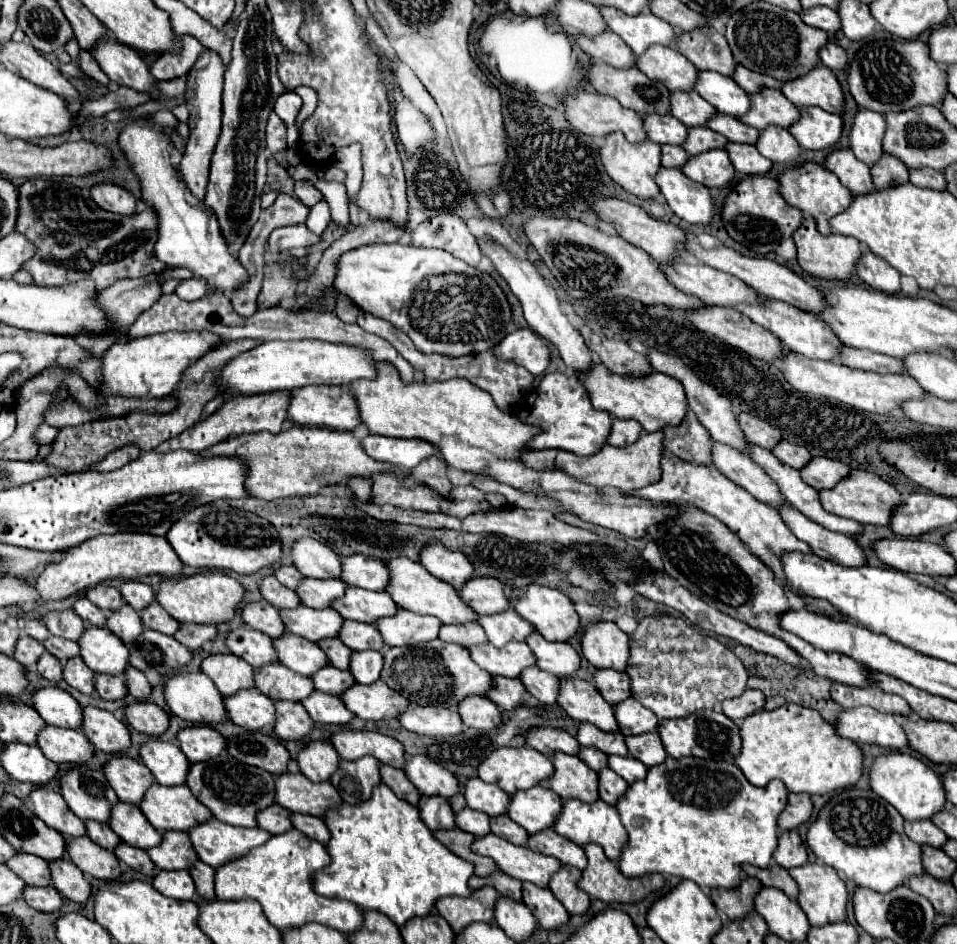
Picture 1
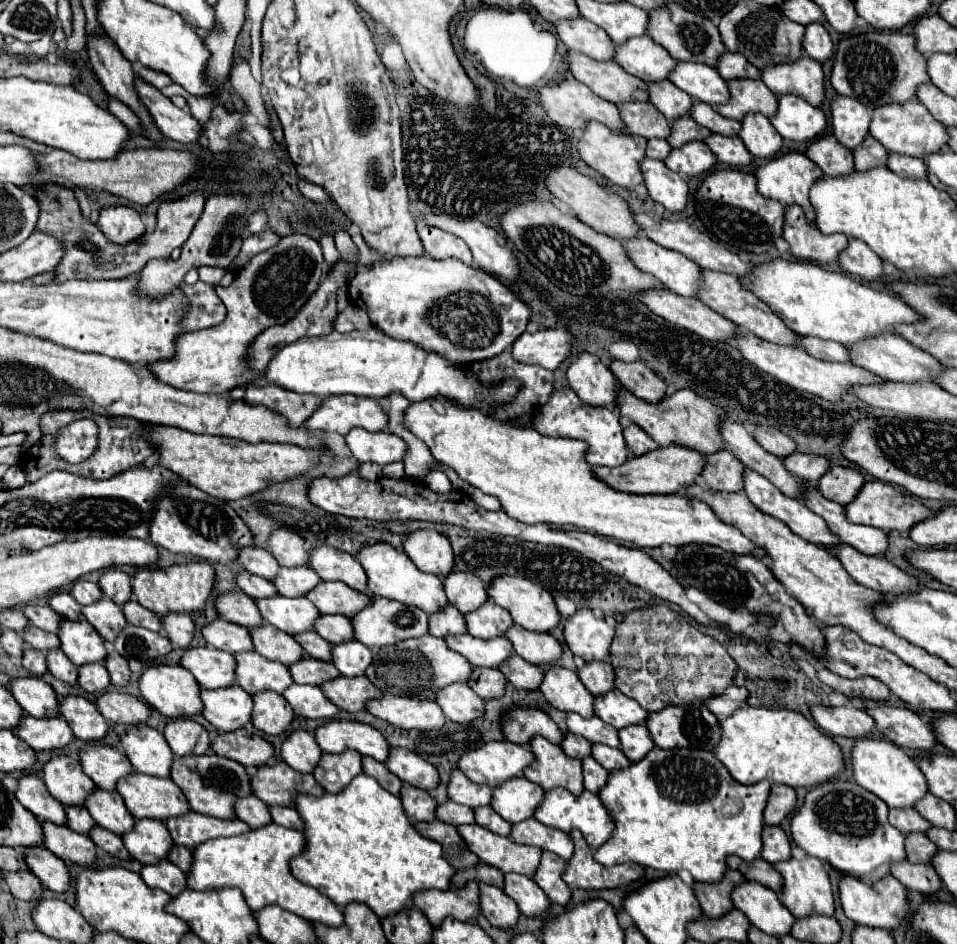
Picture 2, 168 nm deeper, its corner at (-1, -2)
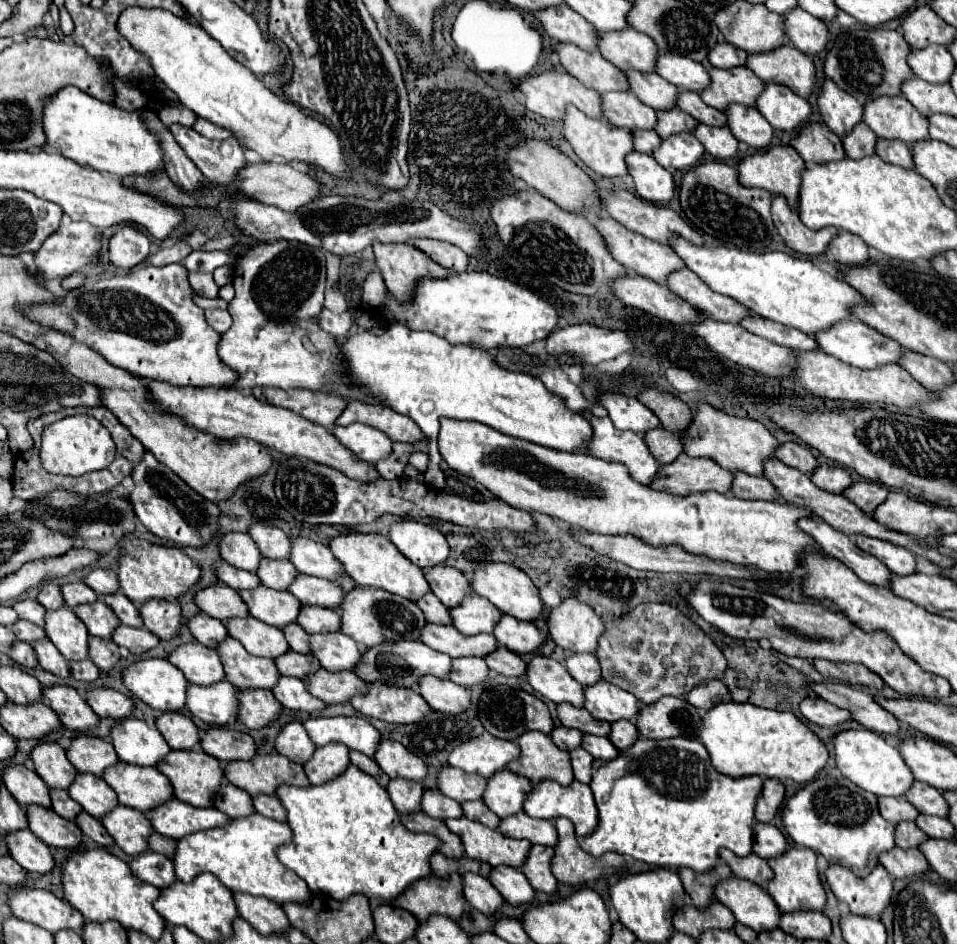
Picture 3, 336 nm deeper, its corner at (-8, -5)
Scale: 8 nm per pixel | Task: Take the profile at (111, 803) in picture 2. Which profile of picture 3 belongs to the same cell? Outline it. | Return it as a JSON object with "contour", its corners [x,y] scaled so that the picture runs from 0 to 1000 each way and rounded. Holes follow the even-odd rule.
{"contour":[[[80,819],[70,840],[87,855],[87,859],[97,863],[99,868],[103,868],[106,863],[122,855],[120,838],[116,838],[116,834],[106,823],[99,823],[99,821]]]}

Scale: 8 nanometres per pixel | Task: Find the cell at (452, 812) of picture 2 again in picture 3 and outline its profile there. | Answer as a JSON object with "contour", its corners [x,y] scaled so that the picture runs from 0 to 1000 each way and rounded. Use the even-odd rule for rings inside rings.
{"contour":[[[444,836],[440,846],[440,857],[455,868],[467,868],[467,865],[484,865],[482,853],[473,846],[467,846],[459,836]]]}

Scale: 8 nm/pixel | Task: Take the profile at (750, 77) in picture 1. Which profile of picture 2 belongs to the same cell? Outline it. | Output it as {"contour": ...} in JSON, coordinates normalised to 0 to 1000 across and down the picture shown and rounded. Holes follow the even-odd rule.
{"contour":[[[757,55],[757,59],[750,66],[750,76],[757,85],[775,85],[775,83],[790,83],[786,68],[780,66],[777,59]]]}

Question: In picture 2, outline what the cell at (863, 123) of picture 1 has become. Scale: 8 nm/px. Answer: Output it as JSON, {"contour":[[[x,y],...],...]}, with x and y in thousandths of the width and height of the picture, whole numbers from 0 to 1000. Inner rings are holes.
{"contour":[[[874,104],[869,108],[869,138],[876,150],[888,159],[899,155],[907,144],[909,119],[892,104]]]}

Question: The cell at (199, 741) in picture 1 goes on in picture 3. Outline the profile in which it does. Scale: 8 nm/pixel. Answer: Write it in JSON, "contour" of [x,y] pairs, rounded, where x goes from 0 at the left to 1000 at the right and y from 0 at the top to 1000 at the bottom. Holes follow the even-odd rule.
{"contour":[[[170,755],[162,762],[162,770],[179,793],[204,793],[208,789],[208,772],[191,755]]]}

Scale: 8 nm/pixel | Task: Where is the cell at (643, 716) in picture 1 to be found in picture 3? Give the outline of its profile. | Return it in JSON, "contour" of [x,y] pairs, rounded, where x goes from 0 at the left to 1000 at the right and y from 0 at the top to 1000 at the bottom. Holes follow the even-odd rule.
{"contour":[[[626,721],[609,730],[611,734],[611,751],[630,764],[645,764],[645,762],[664,762],[668,747],[664,736],[638,726],[634,721]]]}

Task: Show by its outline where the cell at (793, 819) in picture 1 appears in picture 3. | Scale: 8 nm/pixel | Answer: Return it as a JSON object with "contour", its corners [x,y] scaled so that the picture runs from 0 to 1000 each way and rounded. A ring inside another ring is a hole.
{"contour":[[[797,825],[797,842],[793,842],[789,851],[789,868],[795,872],[804,872],[818,853],[818,846],[818,829],[814,825]]]}

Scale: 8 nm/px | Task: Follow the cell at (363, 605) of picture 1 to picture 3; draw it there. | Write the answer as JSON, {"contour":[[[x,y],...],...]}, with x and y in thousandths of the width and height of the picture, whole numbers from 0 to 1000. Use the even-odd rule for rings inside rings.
{"contour":[[[310,609],[310,613],[306,613],[300,626],[306,628],[319,641],[335,641],[335,643],[352,643],[361,632],[350,615],[323,609]]]}

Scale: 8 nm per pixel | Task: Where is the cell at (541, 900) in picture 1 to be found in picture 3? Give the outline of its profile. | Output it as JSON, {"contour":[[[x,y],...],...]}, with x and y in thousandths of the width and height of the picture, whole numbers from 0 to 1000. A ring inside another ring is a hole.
{"contour":[[[521,916],[521,918],[513,921],[513,927],[509,931],[526,948],[526,952],[530,957],[534,957],[534,959],[553,957],[557,952],[557,948],[559,948],[557,940],[553,938],[553,933],[544,925],[544,921]]]}

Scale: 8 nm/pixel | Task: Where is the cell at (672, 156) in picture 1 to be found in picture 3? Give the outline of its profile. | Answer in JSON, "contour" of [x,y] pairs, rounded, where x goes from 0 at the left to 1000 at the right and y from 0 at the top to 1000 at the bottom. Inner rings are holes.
{"contour":[[[659,139],[661,156],[670,162],[680,162],[684,156],[689,156],[691,145],[684,139]]]}

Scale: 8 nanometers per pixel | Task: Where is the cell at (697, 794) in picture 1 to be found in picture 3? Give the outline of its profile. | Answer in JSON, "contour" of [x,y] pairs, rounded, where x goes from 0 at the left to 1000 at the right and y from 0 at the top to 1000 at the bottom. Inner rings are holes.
{"contour":[[[666,783],[655,796],[647,796],[645,804],[622,810],[615,834],[622,842],[626,872],[622,880],[607,889],[607,899],[626,908],[632,901],[659,906],[661,910],[687,918],[722,918],[724,923],[741,923],[749,912],[751,897],[764,899],[778,908],[787,895],[787,859],[789,849],[797,836],[793,821],[764,825],[743,813],[739,793],[728,783]]]}

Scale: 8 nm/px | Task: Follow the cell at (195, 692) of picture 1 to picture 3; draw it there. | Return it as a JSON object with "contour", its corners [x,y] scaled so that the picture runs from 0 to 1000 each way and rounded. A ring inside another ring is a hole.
{"contour":[[[147,698],[137,702],[129,709],[129,726],[143,740],[168,755],[193,751],[195,719],[175,698]]]}

